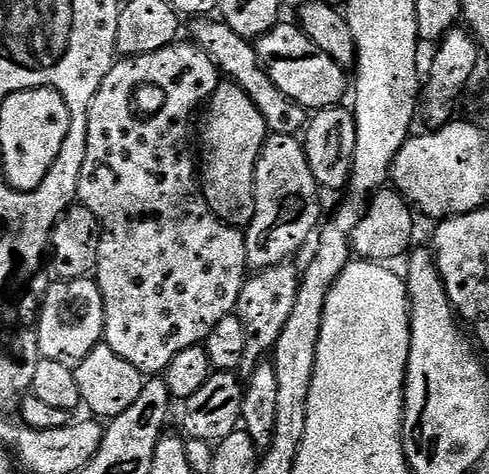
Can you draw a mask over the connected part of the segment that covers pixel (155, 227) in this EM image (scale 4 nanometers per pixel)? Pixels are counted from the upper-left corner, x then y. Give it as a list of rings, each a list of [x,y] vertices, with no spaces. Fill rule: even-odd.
[[[176,41],[165,49],[154,50],[153,53],[126,56],[116,60],[110,73],[106,75],[95,102],[88,111],[87,151],[79,182],[78,202],[82,206],[88,207],[93,213],[93,217],[99,219],[102,231],[99,236],[99,263],[95,267],[93,275],[101,289],[103,308],[105,309],[104,340],[109,345],[109,349],[113,349],[113,353],[117,353],[117,357],[125,357],[125,361],[129,361],[129,365],[133,365],[147,377],[158,376],[160,373],[166,372],[169,361],[173,361],[173,357],[177,357],[177,353],[181,353],[181,349],[200,346],[213,329],[213,325],[217,325],[217,321],[221,321],[226,315],[234,312],[239,303],[239,295],[243,292],[243,284],[249,275],[246,234],[238,227],[230,227],[229,224],[222,223],[212,213],[210,205],[205,201],[183,203],[194,191],[195,194],[197,191],[197,151],[196,148],[195,151],[191,148],[191,122],[195,119],[195,110],[198,107],[200,110],[206,104],[221,82],[221,72],[211,57],[200,47],[196,47],[194,42],[183,42]],[[147,84],[157,85],[159,89],[165,90],[166,94],[171,94],[171,98],[168,99],[167,112],[163,112],[159,116],[144,117],[135,110],[136,90],[141,89],[141,85]]]

